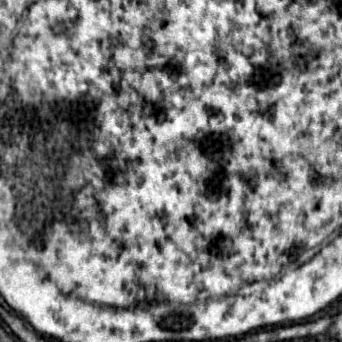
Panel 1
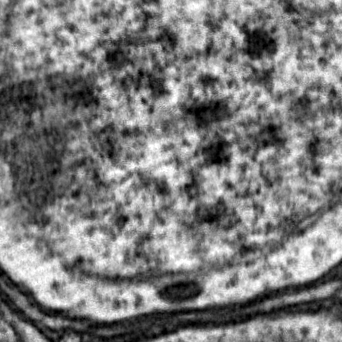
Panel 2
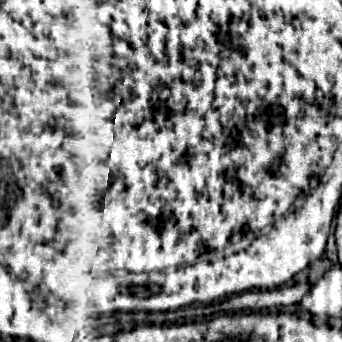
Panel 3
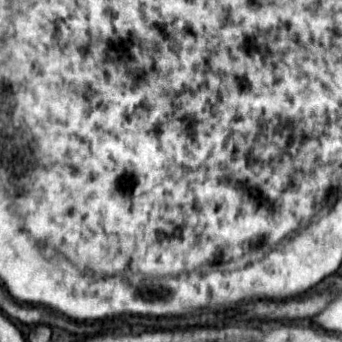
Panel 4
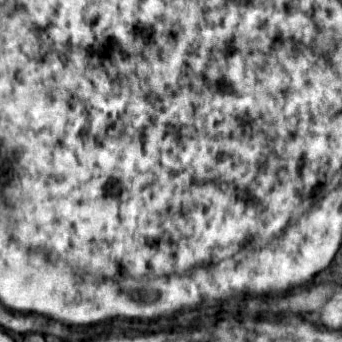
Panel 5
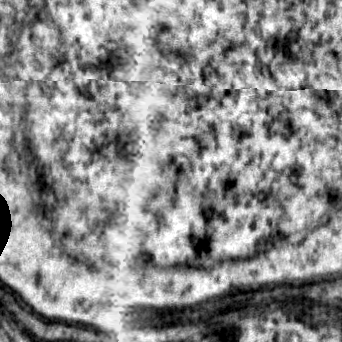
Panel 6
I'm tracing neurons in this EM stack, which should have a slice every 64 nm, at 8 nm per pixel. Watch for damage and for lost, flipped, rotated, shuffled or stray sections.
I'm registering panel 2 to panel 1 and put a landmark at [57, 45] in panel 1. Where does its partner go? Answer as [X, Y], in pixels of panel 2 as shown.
[51, 20]

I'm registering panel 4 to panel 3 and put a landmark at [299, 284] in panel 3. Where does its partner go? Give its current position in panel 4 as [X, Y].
[311, 299]

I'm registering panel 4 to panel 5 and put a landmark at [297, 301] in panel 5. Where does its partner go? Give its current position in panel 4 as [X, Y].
[305, 303]

